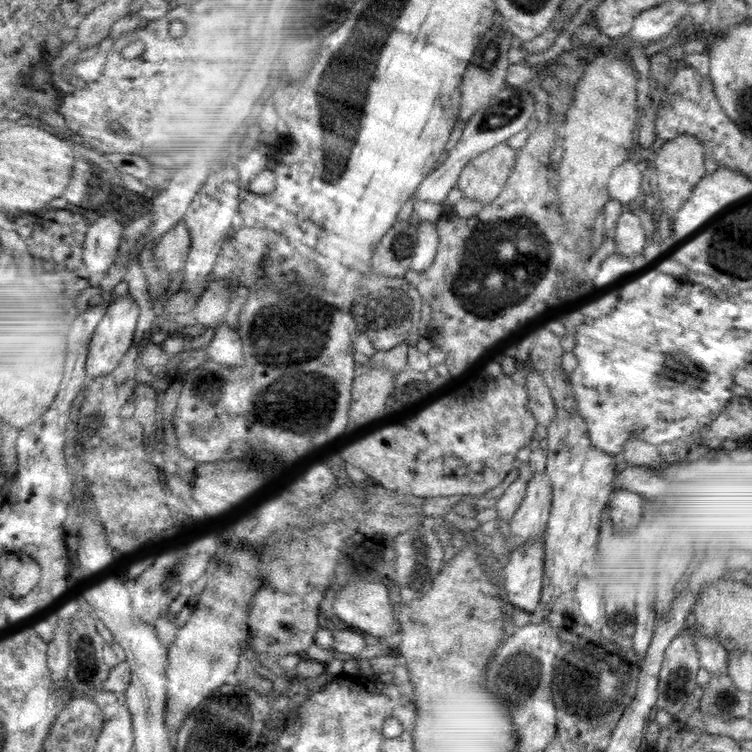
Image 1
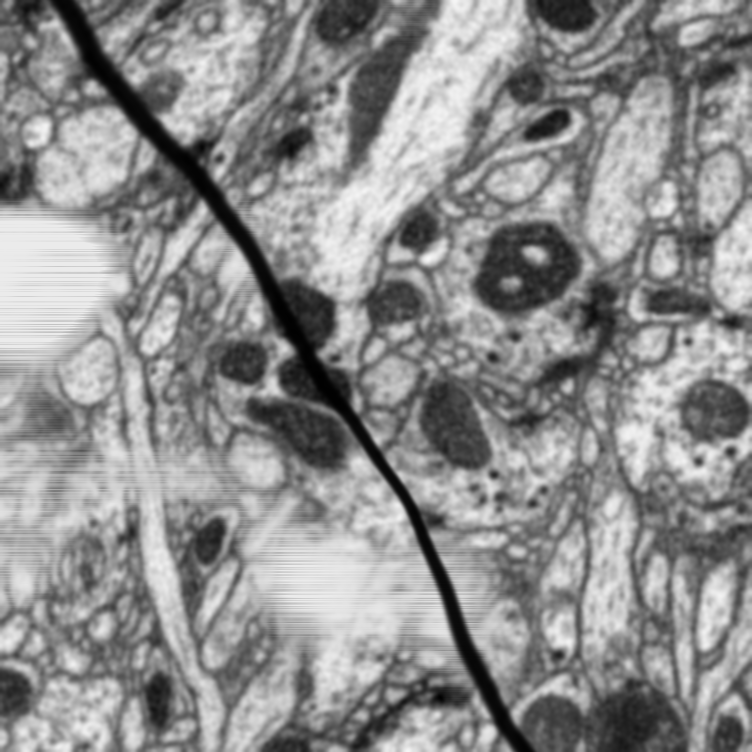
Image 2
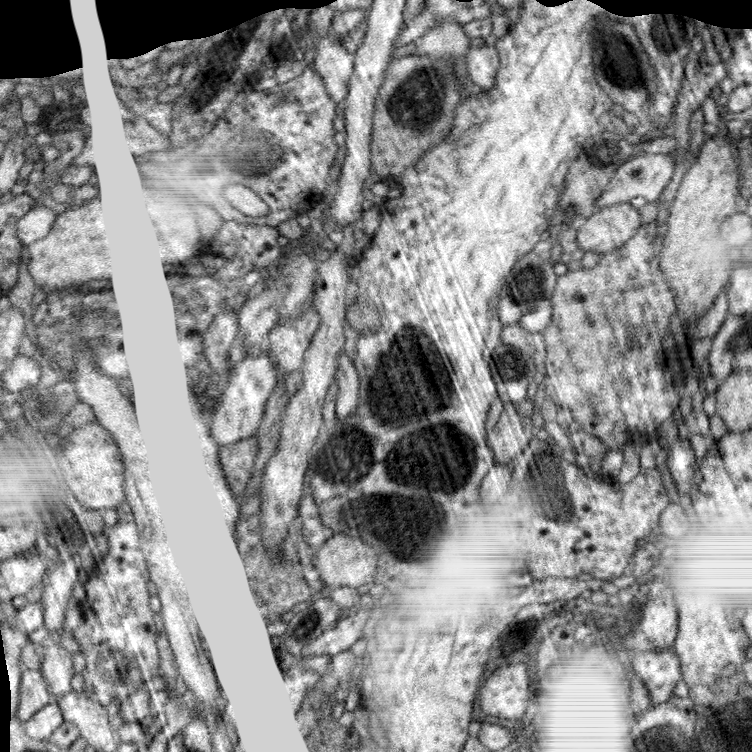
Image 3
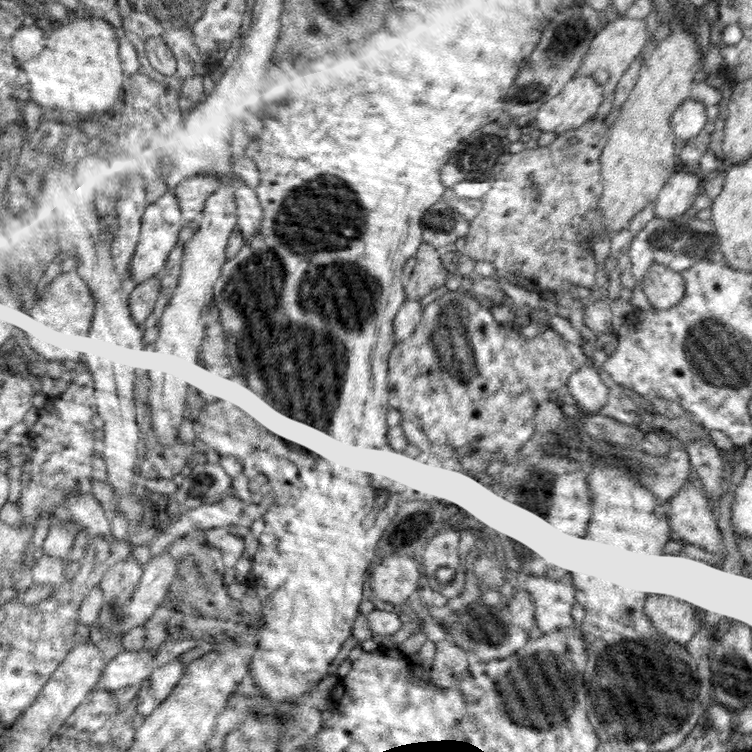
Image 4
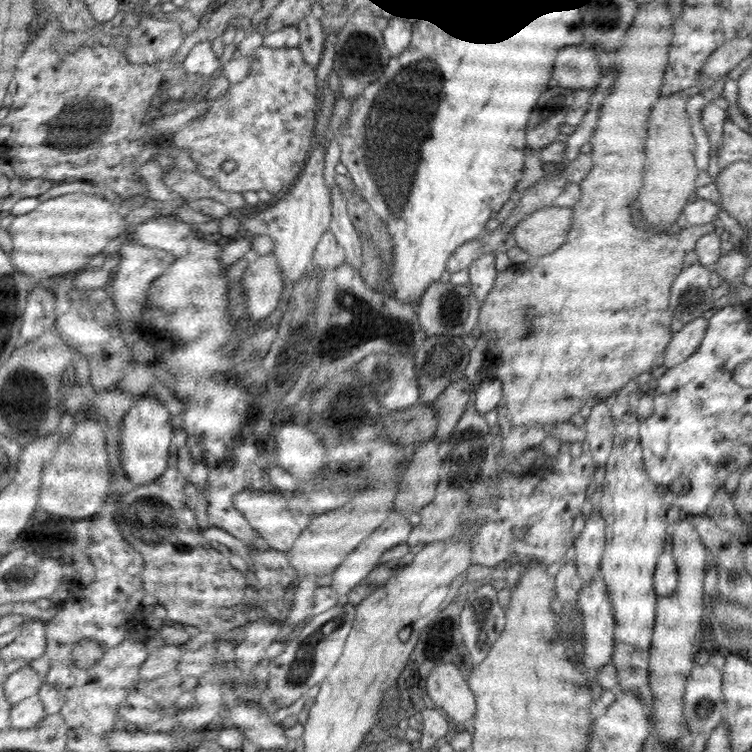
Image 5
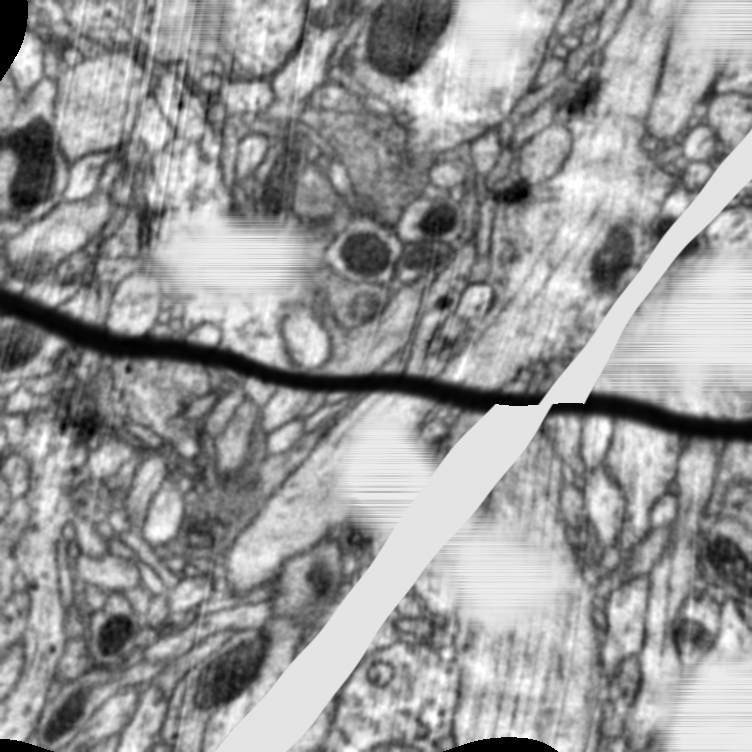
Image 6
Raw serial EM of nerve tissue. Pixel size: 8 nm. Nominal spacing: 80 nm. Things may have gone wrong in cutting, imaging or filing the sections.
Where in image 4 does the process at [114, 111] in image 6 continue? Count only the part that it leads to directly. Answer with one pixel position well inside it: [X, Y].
[83, 67]

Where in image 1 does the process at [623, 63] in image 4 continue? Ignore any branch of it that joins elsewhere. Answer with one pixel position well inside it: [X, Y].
[506, 113]

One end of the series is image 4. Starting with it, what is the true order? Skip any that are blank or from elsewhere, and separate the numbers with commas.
4, 3, 2, 1, 5, 6

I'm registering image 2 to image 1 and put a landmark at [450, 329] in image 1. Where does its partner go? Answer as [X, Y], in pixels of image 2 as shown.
[470, 324]

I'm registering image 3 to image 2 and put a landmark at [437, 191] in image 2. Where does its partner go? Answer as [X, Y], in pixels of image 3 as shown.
[533, 252]

